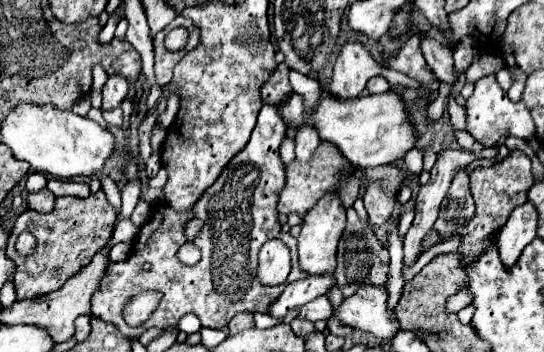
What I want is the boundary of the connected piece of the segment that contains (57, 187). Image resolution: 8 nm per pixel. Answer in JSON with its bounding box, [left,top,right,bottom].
[47,180,89,196]

